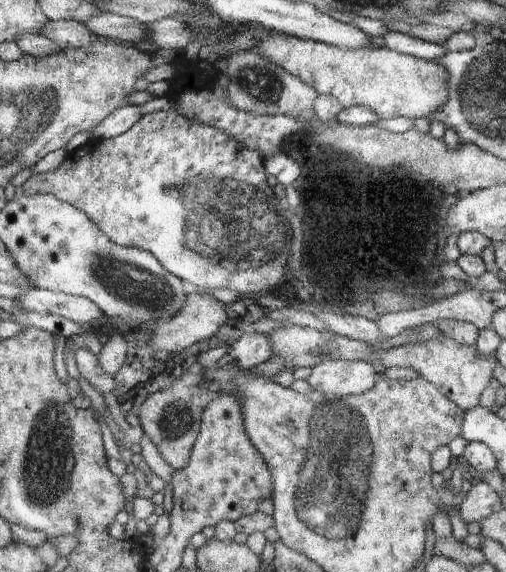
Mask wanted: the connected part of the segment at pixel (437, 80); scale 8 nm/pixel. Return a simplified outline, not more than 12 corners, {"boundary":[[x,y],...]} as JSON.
{"boundary":[[270,29],[254,51],[343,108],[428,117],[442,65]]}

